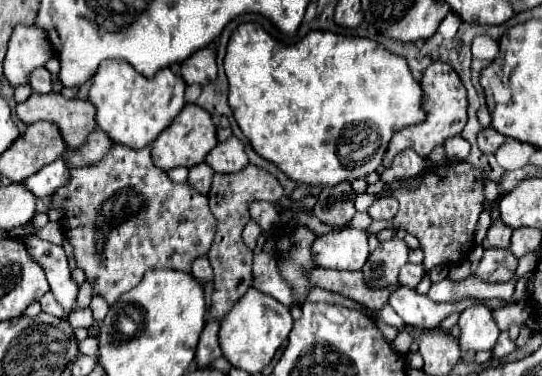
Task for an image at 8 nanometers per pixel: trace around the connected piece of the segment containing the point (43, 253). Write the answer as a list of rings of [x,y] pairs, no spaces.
[[[39,237],[25,239],[25,245],[27,245],[27,251],[31,251],[31,257],[35,257],[35,261],[39,261],[39,265],[43,265],[43,271],[51,285],[53,295],[69,313],[75,303],[79,287],[71,279],[71,269],[67,265],[67,255],[65,255],[63,247],[41,241]]]

